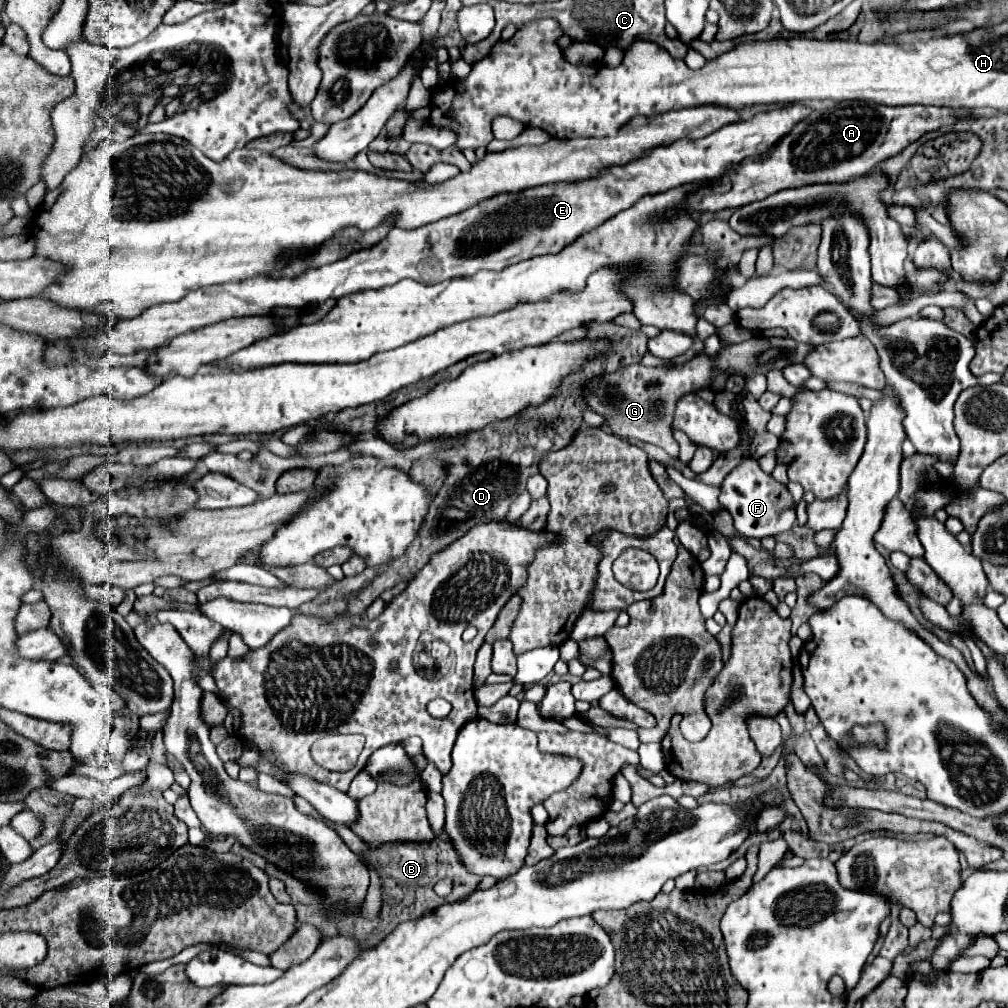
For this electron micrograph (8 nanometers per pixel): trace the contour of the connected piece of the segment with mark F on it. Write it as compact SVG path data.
M747 457L743 459L723 481L719 503L733 515L733 525L743 537L763 539L767 535L781 535L789 531L797 517L795 517L795 501L789 489L775 481L769 473L765 473L757 459Z

